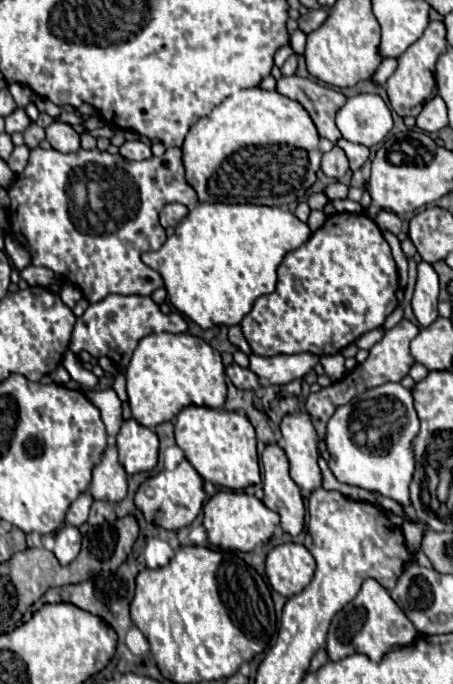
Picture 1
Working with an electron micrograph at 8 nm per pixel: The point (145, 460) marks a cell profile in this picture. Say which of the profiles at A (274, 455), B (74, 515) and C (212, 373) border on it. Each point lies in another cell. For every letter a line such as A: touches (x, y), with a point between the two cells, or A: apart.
A: apart
B: apart
C: touches (141, 424)

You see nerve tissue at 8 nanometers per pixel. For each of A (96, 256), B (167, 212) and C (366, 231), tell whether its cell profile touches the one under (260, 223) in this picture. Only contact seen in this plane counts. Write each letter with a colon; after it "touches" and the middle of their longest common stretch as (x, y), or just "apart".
A: touches (149, 265)
B: touches (183, 218)
C: touches (277, 277)

